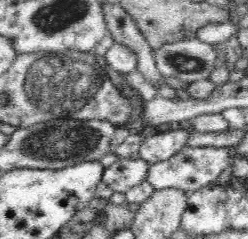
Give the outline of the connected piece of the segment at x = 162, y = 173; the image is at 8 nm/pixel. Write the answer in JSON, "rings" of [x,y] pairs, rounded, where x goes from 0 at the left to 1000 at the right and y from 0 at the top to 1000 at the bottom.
{"rings":[[[742,615],[718,632],[694,661],[633,682],[605,682],[597,699],[597,770],[625,795],[661,795],[669,787],[718,787],[754,812],[790,803],[875,762],[903,711],[915,711],[935,686],[935,636],[911,615]]]}

